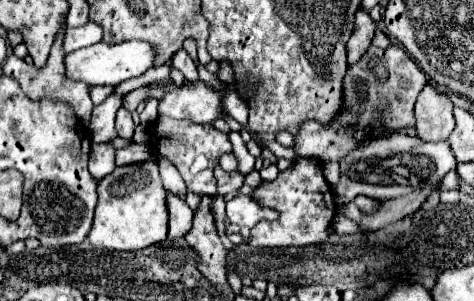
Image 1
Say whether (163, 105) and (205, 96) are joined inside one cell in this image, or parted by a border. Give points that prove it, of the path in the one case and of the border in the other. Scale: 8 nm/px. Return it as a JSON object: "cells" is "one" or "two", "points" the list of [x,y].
{"cells":"one","points":[[184,99]]}

